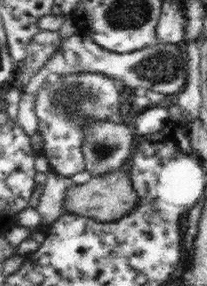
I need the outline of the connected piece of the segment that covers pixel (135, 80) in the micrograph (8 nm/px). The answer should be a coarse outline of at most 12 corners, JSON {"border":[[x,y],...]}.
{"border":[[88,34],[62,40],[20,87],[18,124],[39,130],[46,79],[104,74],[137,92],[183,92],[187,61],[177,43],[118,54]]}

